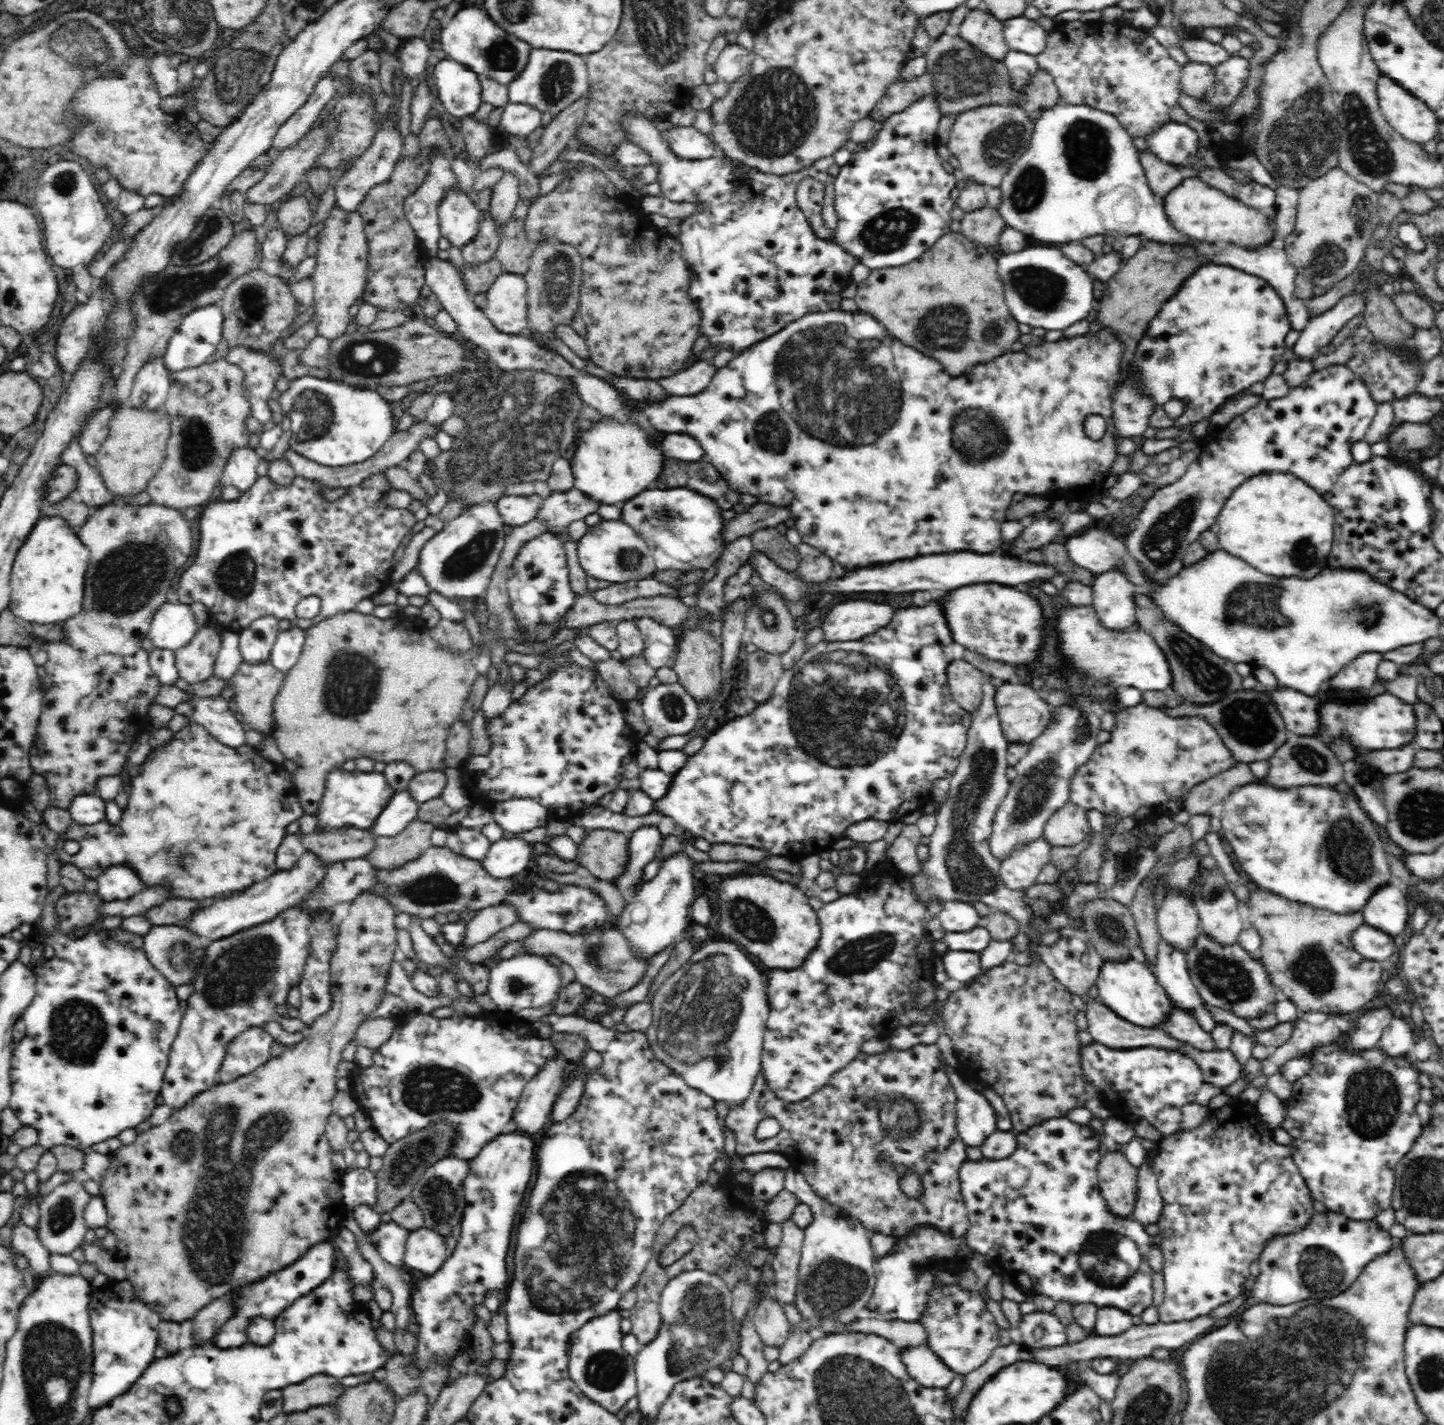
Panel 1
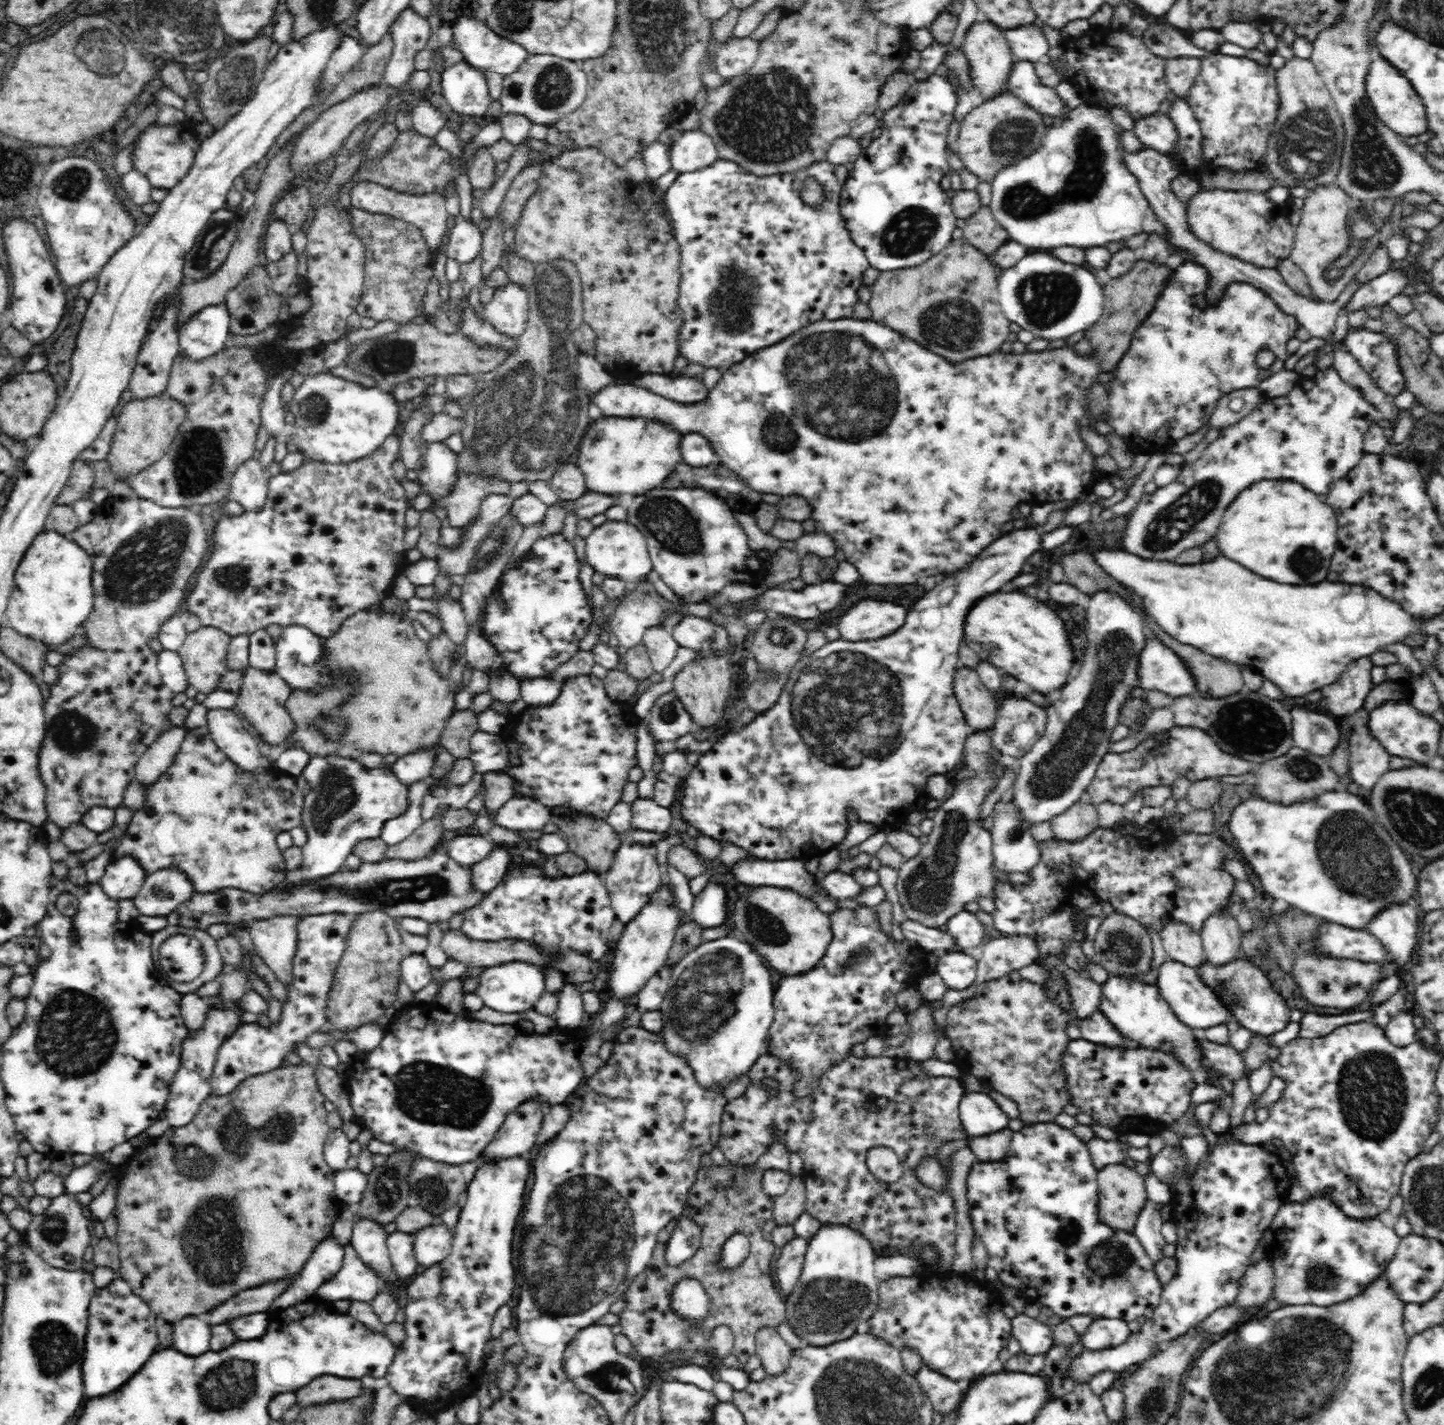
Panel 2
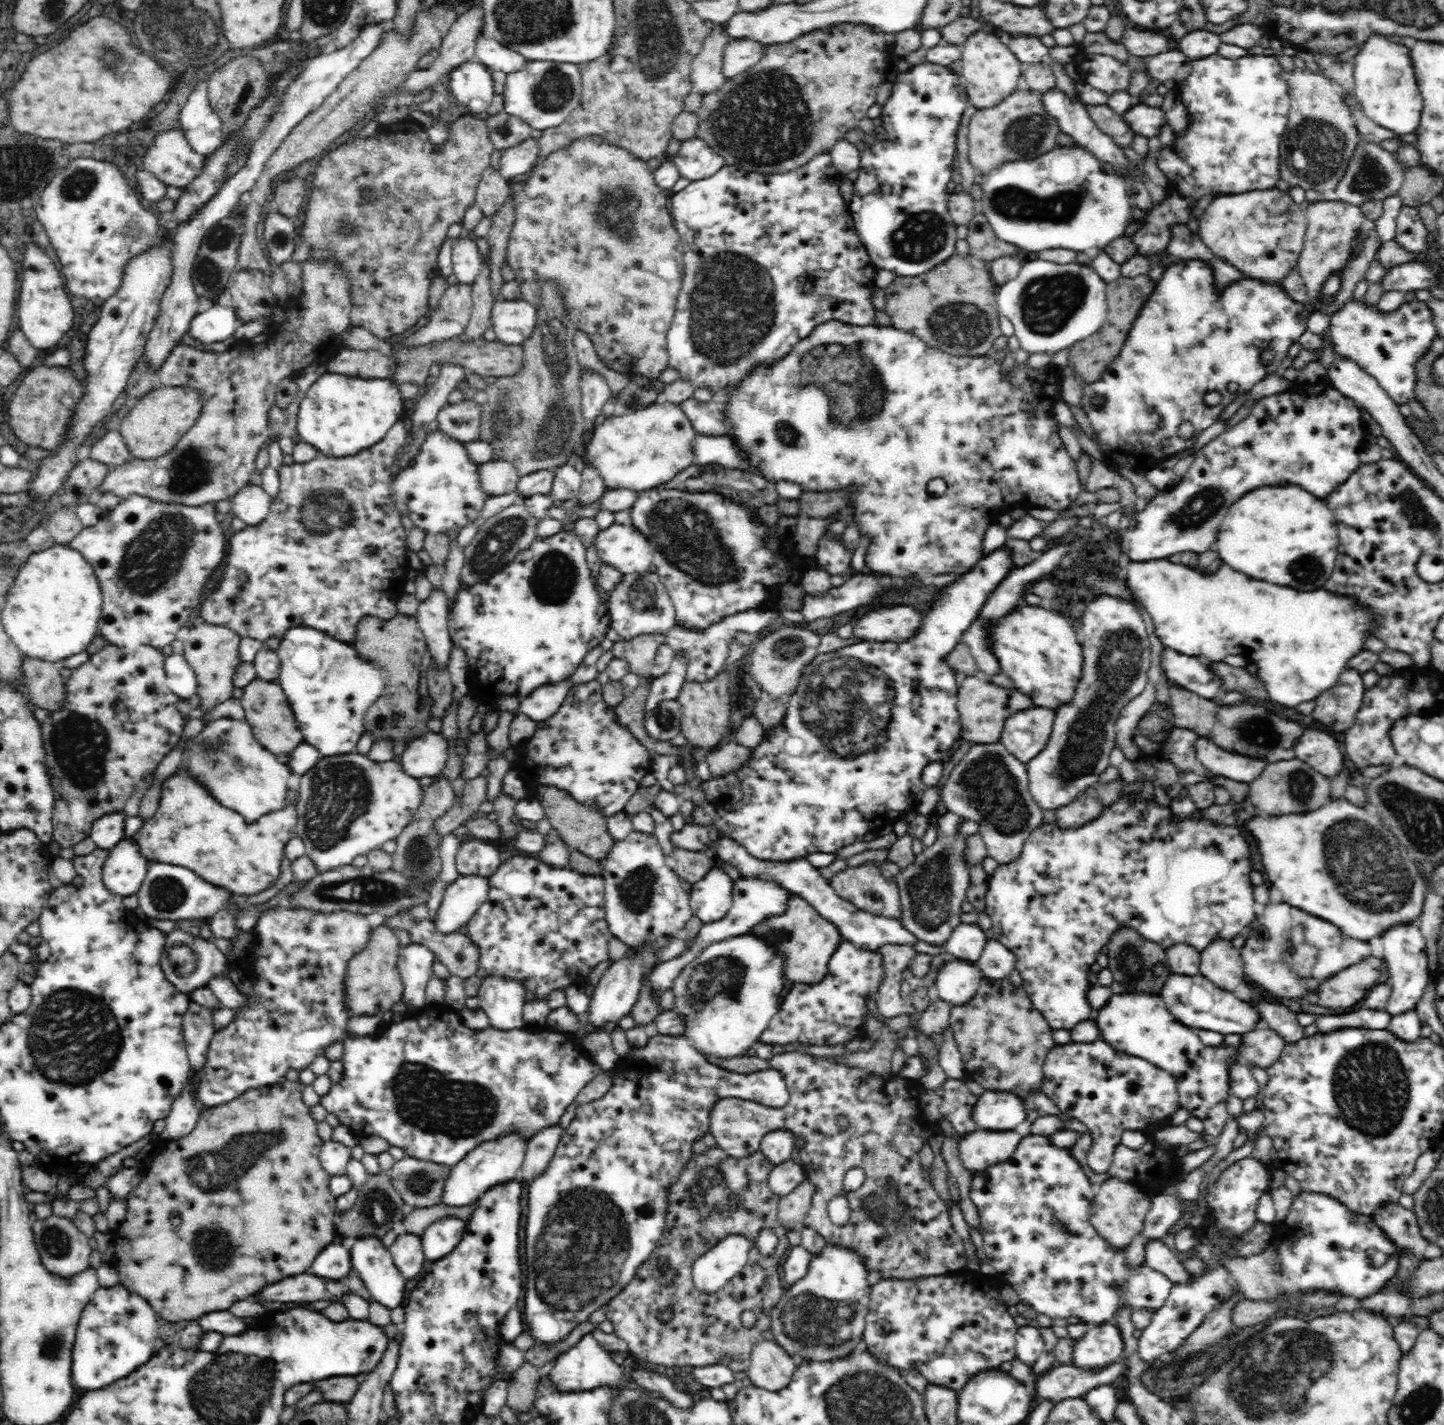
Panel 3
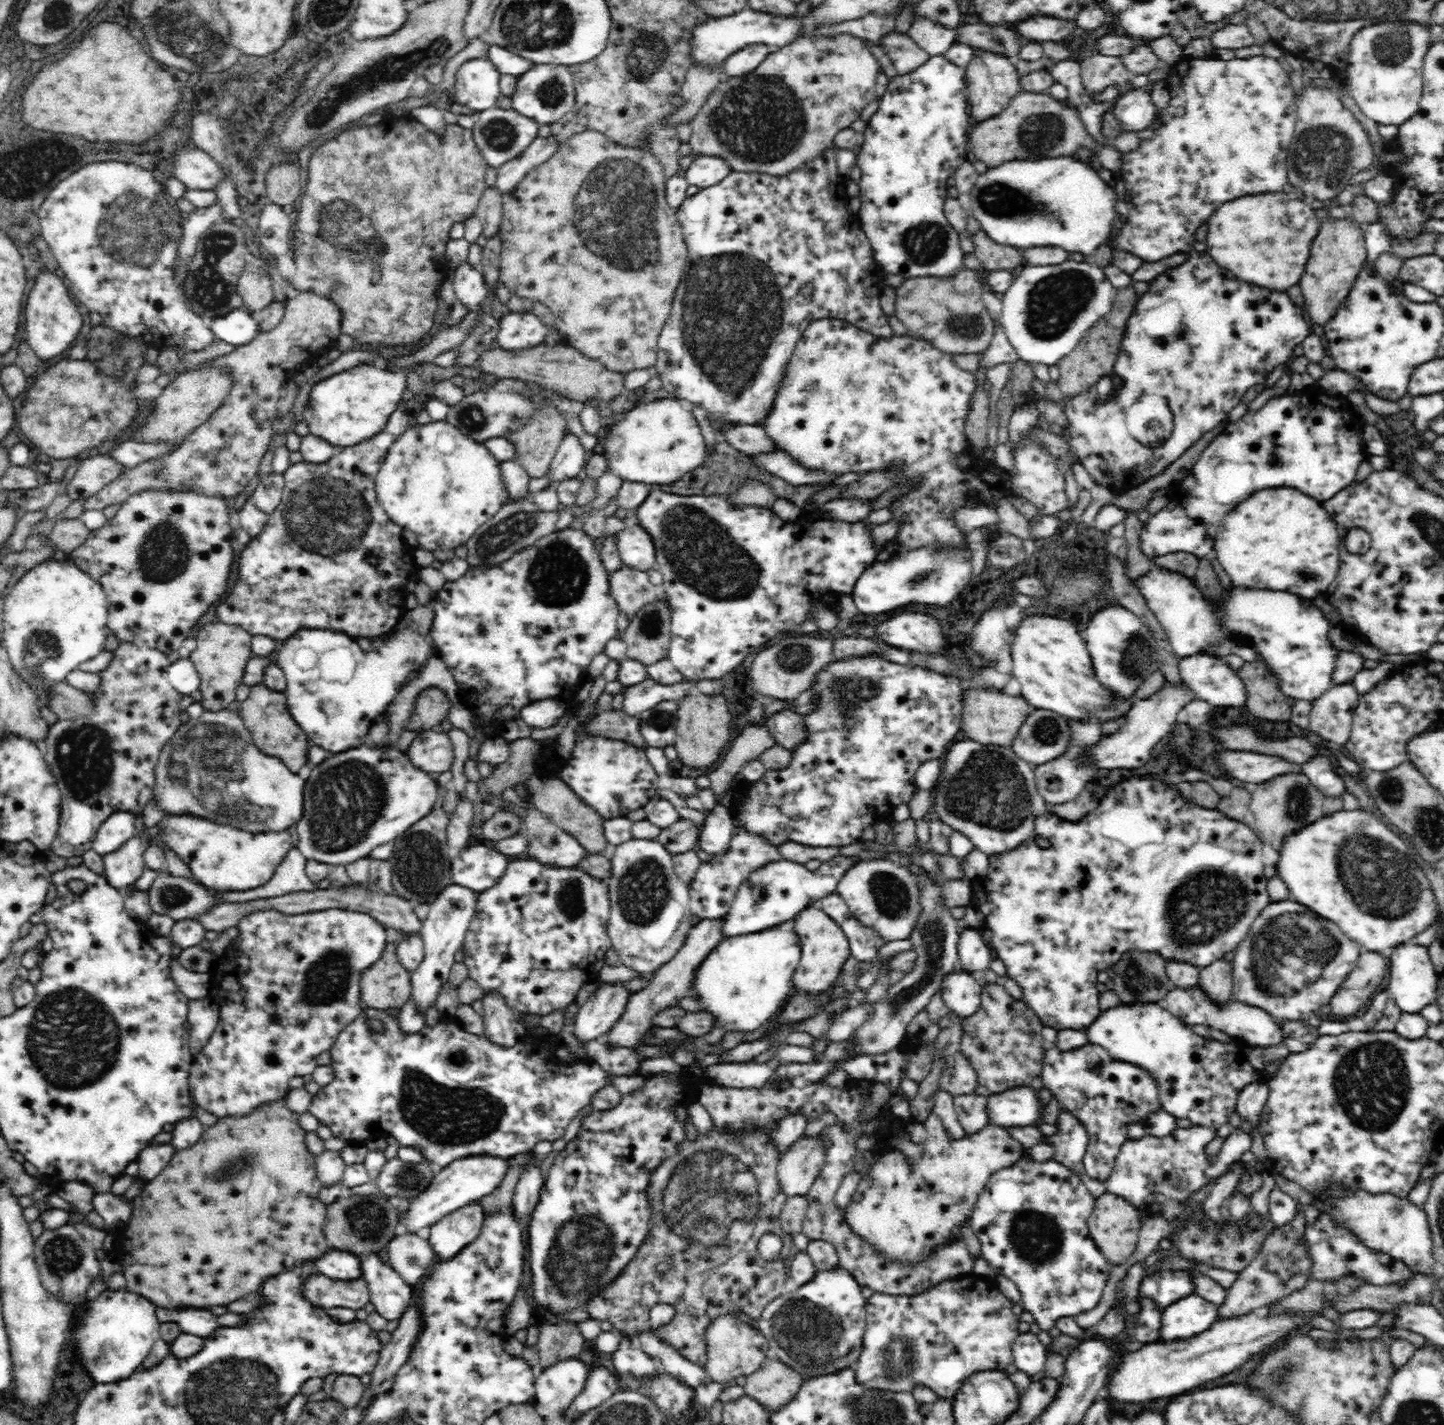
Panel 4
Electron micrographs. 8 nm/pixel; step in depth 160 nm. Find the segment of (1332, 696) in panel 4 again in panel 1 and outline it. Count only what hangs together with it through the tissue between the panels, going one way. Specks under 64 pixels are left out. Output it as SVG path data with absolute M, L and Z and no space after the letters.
M1364 652L1341 668L1328 684L1334 688L1346 688L1348 692L1367 690L1379 678L1376 670L1382 660L1382 653Z

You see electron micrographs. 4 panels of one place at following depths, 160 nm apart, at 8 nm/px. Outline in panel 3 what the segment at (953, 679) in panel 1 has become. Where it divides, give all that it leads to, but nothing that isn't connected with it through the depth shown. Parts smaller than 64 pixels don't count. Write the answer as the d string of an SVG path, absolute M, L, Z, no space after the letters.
M980 674L966 675L957 688L957 709L961 715L962 742L988 744L998 742L998 737L1004 728L1004 722L1010 714L1017 710L1034 707L1034 701L1022 691L1005 689L988 682Z

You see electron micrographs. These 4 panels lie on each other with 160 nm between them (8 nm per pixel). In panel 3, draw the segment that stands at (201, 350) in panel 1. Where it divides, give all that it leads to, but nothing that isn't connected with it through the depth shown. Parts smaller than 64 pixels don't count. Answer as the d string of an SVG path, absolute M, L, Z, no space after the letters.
M215 303L206 312L196 313L190 321L187 335L202 346L212 346L233 337L241 326L235 308L224 308Z

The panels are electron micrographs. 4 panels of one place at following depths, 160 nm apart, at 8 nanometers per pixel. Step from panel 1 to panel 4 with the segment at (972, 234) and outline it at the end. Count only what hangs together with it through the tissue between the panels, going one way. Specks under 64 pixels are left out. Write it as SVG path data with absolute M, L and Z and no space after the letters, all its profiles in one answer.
M982 227L978 232L974 232L972 243L974 243L973 254L978 258L984 271L989 272L996 269L1014 270L1023 260L1022 250L1014 246L998 244Z

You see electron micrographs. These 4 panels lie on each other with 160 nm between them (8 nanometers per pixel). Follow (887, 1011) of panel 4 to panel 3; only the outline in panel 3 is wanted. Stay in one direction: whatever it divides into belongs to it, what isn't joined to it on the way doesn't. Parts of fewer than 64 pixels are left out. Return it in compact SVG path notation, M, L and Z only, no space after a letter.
M946 811L936 820L936 840L932 845L925 845L920 854L915 854L914 862L907 868L892 876L895 889L898 891L899 912L901 921L910 929L912 933L918 935L921 941L926 941L932 945L945 944L951 935L954 927L960 923L962 916L962 902L966 900L966 894L970 890L970 862L966 858L966 848L968 848L968 836L960 834L960 828L966 824L966 817L954 811Z

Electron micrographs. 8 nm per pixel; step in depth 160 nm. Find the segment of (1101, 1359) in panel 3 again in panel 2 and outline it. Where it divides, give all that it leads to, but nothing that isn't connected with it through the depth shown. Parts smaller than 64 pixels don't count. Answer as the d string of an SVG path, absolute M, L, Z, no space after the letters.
M1096 1317L1088 1330L1080 1336L1085 1349L1114 1348L1130 1339L1128 1323L1121 1318Z

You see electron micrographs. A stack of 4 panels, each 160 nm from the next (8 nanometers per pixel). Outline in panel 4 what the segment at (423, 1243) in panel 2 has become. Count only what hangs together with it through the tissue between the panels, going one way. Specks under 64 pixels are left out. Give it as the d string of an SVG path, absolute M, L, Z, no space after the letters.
M478 1202L444 1215L429 1226L427 1241L431 1252L438 1258L452 1258L478 1236L486 1216Z

